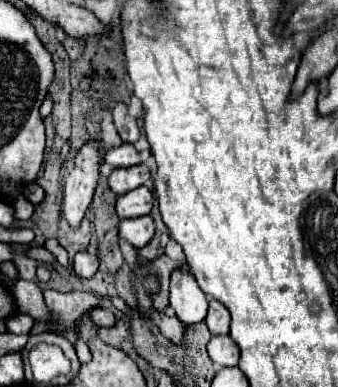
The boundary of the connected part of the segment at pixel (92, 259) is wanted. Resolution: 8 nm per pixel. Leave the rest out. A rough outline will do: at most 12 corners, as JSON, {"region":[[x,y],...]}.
{"region":[[78,252],[72,272],[80,278],[90,278],[98,270],[98,256]]}

